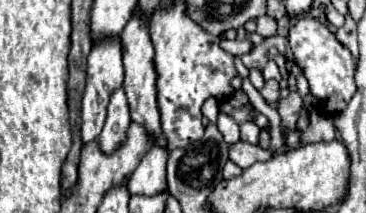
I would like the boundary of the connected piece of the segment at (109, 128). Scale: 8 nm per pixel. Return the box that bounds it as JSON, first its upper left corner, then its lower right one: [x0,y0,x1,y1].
[100,88,130,154]

